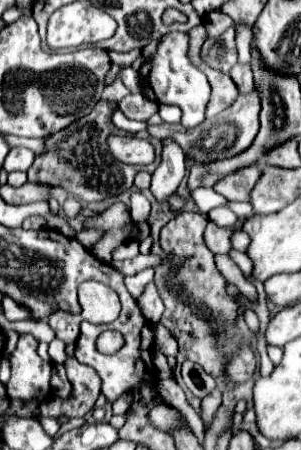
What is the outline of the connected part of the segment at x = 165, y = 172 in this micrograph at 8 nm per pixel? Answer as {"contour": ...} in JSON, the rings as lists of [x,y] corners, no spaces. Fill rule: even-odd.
{"contour":[[[161,139],[161,163],[153,173],[151,191],[157,199],[169,197],[185,177],[185,153],[173,139]]]}

